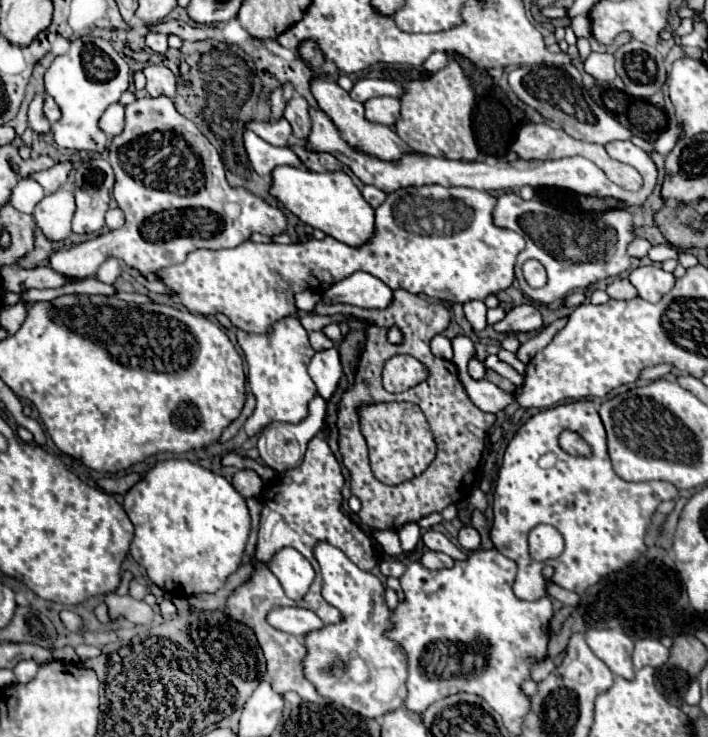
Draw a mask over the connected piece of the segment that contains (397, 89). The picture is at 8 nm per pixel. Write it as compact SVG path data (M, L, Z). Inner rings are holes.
M362 78L354 84L350 90L350 96L358 102L370 100L374 94L402 94L404 88L392 80L374 80L374 78Z

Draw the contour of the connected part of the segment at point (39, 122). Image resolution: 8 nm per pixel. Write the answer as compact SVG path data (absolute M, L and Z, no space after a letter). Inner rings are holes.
M38 94L38 96L34 96L34 100L28 106L28 126L36 134L50 132L50 122L46 120L46 116L42 112L42 104L44 104L44 96Z

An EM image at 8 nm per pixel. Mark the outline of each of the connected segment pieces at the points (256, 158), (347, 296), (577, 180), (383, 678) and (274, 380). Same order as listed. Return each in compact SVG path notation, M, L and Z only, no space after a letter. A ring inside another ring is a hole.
M252 130L244 132L244 146L250 158L252 168L260 174L260 176L270 176L272 170L276 166L296 166L296 168L306 168L300 158L292 152L292 148L284 146L284 148L276 148L272 144L268 144L266 140L262 140L260 136L256 136Z
M356 272L324 292L328 304L342 302L358 308L386 308L392 302L392 288L368 272Z
M310 110L312 116L312 134L308 136L308 148L316 150L316 152L330 152L334 154L340 162L344 162L346 166L352 168L352 172L364 182L364 184L372 184L384 192L394 192L398 188L406 188L406 186L424 186L424 184L440 184L440 186L468 186L468 188L476 188L476 190L506 190L506 188L520 188L520 186L558 186L558 188L568 188L572 192L578 194L586 194L586 196L612 196L616 200L620 200L626 206L638 206L642 204L654 190L656 186L656 178L658 178L658 170L654 166L654 162L650 160L650 156L634 146L630 140L616 140L614 142L614 152L616 158L622 162L628 162L630 166L634 166L642 178L644 178L644 186L638 192L628 192L622 190L620 186L616 186L614 182L610 182L606 178L606 174L592 164L590 160L582 158L582 156L574 156L574 158L560 158L560 160L524 160L524 158L516 158L516 160L506 161L494 156L486 157L484 162L462 162L462 160L448 160L448 158L434 158L434 156L420 156L420 154L410 154L404 156L404 160L398 162L380 162L374 156L356 152L352 148L348 148L348 144L344 144L338 128L332 124L332 120L328 120L328 116L320 110Z
M328 542L316 544L314 556L324 580L322 596L342 612L344 620L306 634L304 646L308 648L308 656L302 660L306 678L324 698L364 718L380 718L402 708L408 694L408 658L406 652L386 636L386 632L392 630L392 610L386 606L382 582L374 574L360 570L344 552Z
M288 316L278 320L270 332L254 334L238 330L238 344L248 362L248 386L256 398L256 408L246 420L248 436L254 436L270 422L298 424L308 416L308 404L316 396L316 386L308 376L308 364L316 354L308 342L308 332L300 326L298 318Z

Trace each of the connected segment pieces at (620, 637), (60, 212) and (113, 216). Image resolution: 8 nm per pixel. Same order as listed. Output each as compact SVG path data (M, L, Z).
M588 630L586 642L592 652L604 660L604 664L612 670L612 674L634 680L634 664L632 664L632 648L634 642L622 630Z
M60 188L54 194L42 198L34 208L36 226L50 242L60 242L70 238L70 220L74 216L76 204L74 194L68 188Z
M114 208L114 210L108 210L106 212L106 226L110 230L116 230L124 224L124 212L120 208Z

